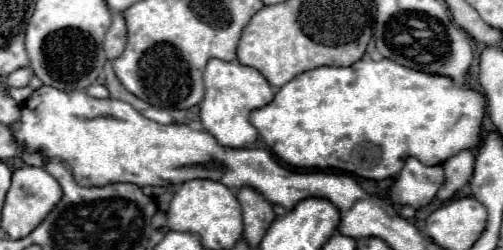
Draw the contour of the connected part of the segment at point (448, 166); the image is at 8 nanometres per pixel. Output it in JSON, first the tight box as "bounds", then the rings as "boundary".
{"bounds":[436,150,474,200],"boundary":[[[462,150],[454,154],[450,160],[444,162],[444,172],[446,172],[446,180],[436,194],[438,200],[450,200],[452,194],[470,180],[474,172],[474,152]]]}

